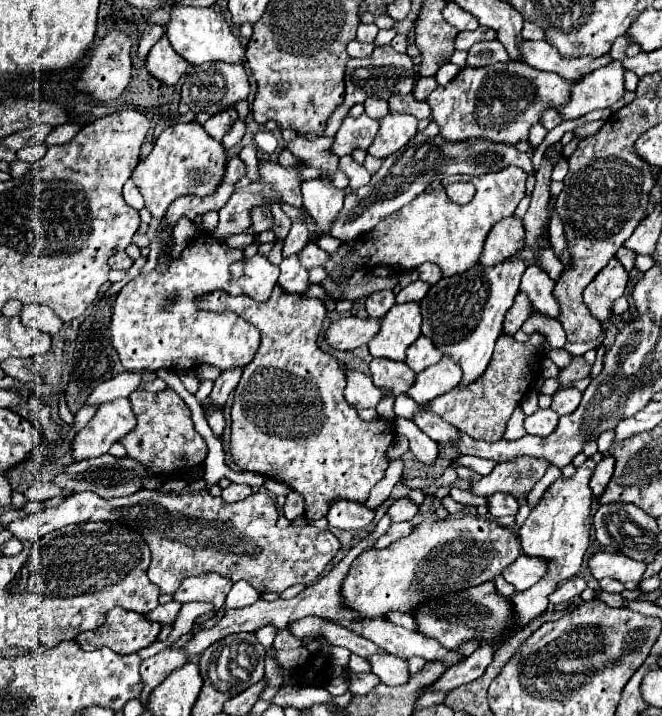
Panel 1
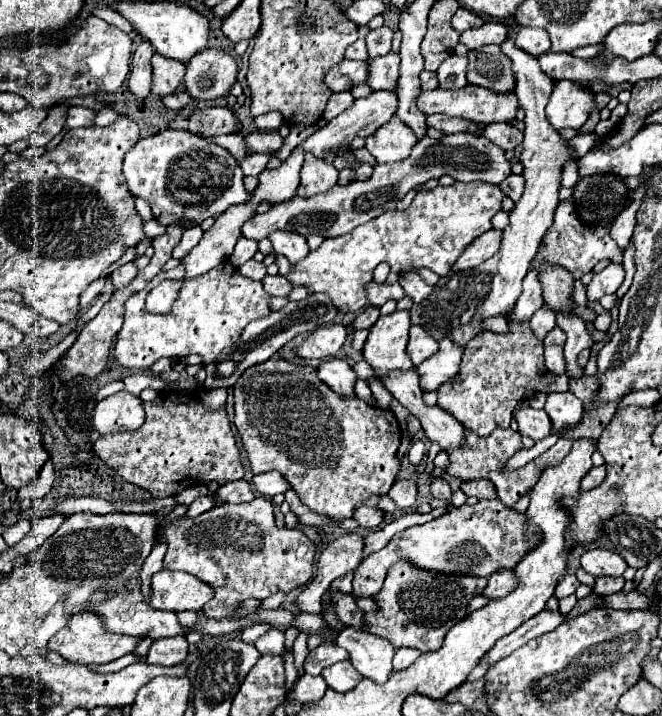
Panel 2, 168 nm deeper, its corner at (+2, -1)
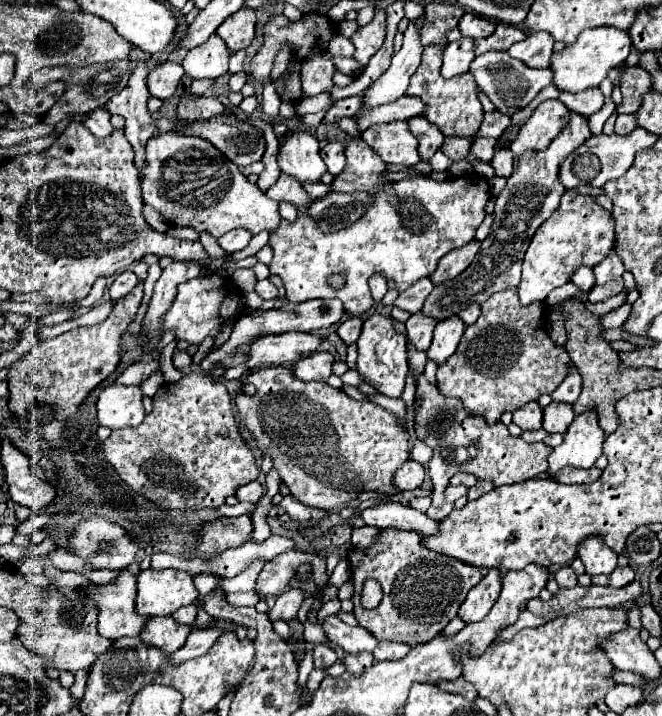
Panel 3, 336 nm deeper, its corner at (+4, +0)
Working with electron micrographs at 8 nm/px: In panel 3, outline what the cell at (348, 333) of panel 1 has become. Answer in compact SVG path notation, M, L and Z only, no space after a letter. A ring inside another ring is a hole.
M287 332L287 334L265 334L251 344L249 362L237 368L227 368L225 378L237 380L247 370L259 366L277 366L277 364L295 364L297 360L313 354L319 350L323 338L317 334L301 334L301 332Z

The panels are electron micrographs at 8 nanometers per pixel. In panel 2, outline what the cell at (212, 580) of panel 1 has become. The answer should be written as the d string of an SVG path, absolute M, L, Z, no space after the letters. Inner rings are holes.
M159 571L151 577L149 605L163 611L199 611L213 589L185 571Z

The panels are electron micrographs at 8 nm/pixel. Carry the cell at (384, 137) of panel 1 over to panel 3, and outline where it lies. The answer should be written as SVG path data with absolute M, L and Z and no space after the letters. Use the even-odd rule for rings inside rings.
M405 122L373 124L361 136L387 164L413 166L421 160L417 152L417 138L409 132Z

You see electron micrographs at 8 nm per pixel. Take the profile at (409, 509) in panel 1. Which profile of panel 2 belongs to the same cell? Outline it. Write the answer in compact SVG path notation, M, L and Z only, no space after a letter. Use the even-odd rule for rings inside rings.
M397 479L387 495L397 503L399 509L407 511L407 509L411 509L415 505L417 483L415 483L415 479Z

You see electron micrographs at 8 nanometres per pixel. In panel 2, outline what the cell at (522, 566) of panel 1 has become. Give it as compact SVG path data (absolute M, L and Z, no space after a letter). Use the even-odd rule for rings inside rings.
M499 569L497 573L493 573L493 575L489 577L489 583L487 583L487 587L483 589L481 595L487 597L489 601L493 601L493 599L505 597L515 585L517 585L515 573L509 571L509 569Z

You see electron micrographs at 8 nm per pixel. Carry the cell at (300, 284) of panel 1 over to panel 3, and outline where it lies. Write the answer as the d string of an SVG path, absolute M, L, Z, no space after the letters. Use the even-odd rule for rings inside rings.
M261 280L261 282L257 282L255 292L257 292L261 298L265 298L265 300L269 300L269 298L277 298L277 288L275 288L269 280Z

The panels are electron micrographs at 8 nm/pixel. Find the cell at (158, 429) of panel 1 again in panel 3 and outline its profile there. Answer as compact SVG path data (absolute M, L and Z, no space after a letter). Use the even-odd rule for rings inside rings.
M199 372L177 384L163 384L145 420L135 428L113 430L103 442L103 454L131 490L163 508L221 506L239 486L259 476L255 456L239 436L227 388Z

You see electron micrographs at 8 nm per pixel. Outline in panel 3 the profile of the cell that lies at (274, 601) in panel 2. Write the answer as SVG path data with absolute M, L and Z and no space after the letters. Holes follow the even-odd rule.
M245 592L245 594L229 594L227 602L231 606L255 606L259 602L259 594L257 592Z

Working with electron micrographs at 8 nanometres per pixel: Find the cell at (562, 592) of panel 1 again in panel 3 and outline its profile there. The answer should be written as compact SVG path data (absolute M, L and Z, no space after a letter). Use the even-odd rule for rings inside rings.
M563 566L561 570L557 570L555 580L557 580L559 588L573 588L573 586L577 586L577 574L573 572L571 566Z

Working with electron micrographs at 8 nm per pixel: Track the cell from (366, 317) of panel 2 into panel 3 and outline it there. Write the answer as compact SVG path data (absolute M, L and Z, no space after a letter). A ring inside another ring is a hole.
M351 316L349 320L345 320L345 322L339 326L337 334L341 336L341 340L343 340L345 344L353 344L353 342L359 338L359 334L361 334L361 326L363 326L363 318Z

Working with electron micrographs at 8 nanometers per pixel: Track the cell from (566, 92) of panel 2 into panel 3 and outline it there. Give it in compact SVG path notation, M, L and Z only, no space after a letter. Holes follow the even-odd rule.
M545 100L511 142L511 152L519 156L525 150L547 148L547 144L569 124L569 120L571 110L561 100Z

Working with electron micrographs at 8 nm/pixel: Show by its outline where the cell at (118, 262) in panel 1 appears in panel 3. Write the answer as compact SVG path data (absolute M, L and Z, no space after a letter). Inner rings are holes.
M131 270L121 272L121 274L115 278L115 282L111 284L111 288L109 288L111 300L119 300L119 298L123 298L125 294L129 294L137 282L139 282L139 278L137 278Z

